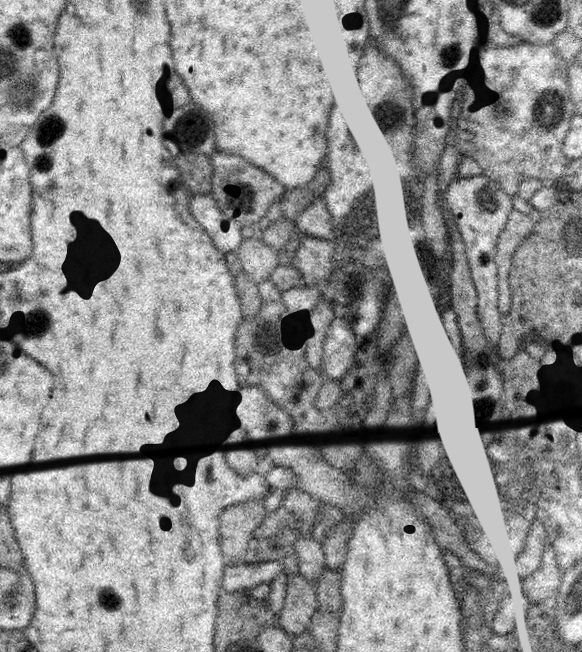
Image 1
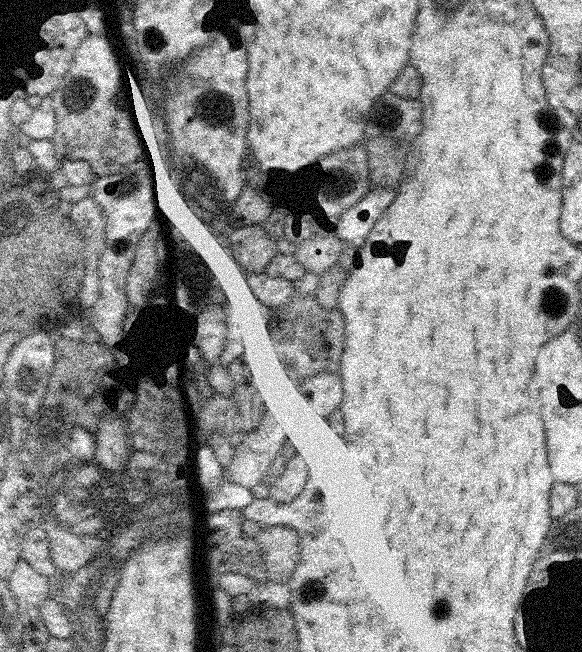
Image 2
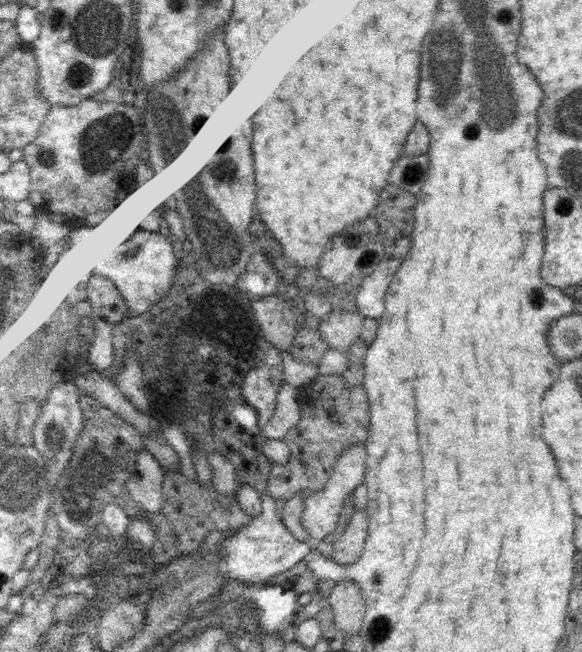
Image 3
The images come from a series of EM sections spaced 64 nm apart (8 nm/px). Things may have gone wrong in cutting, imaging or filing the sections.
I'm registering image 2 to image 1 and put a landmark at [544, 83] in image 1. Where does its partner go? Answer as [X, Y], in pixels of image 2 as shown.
[92, 66]

